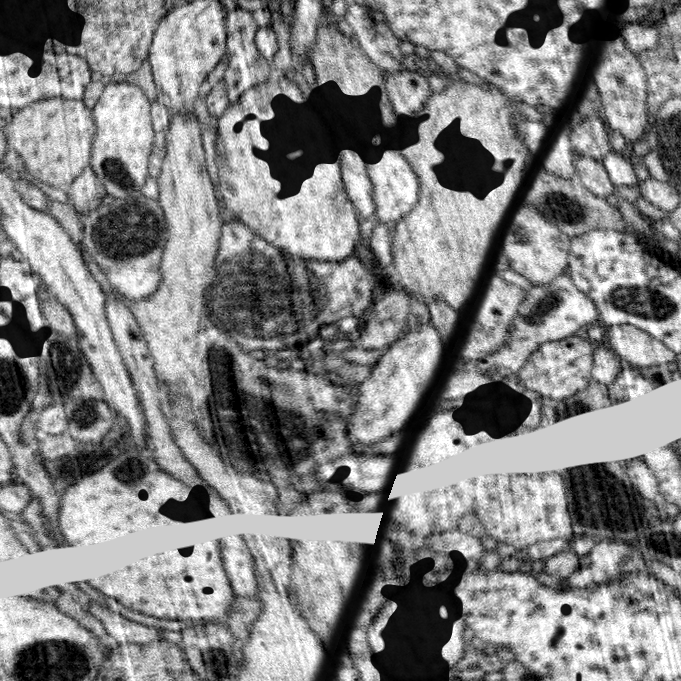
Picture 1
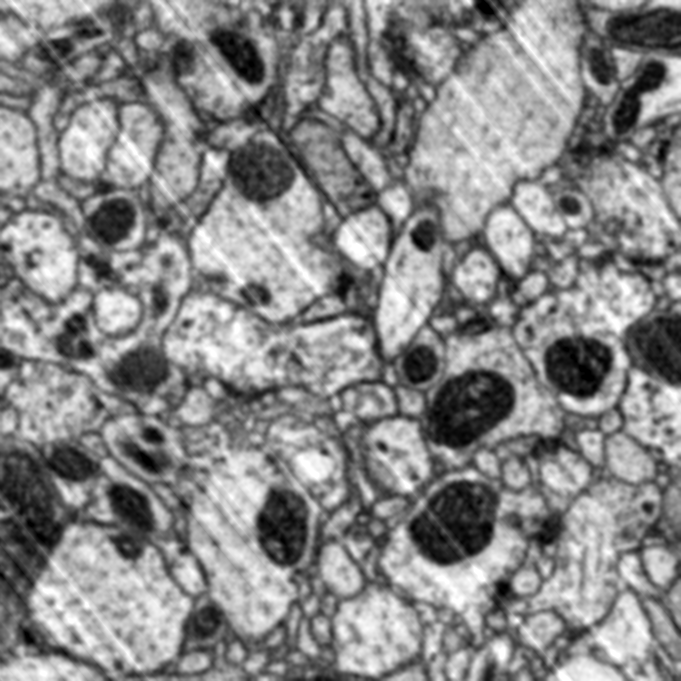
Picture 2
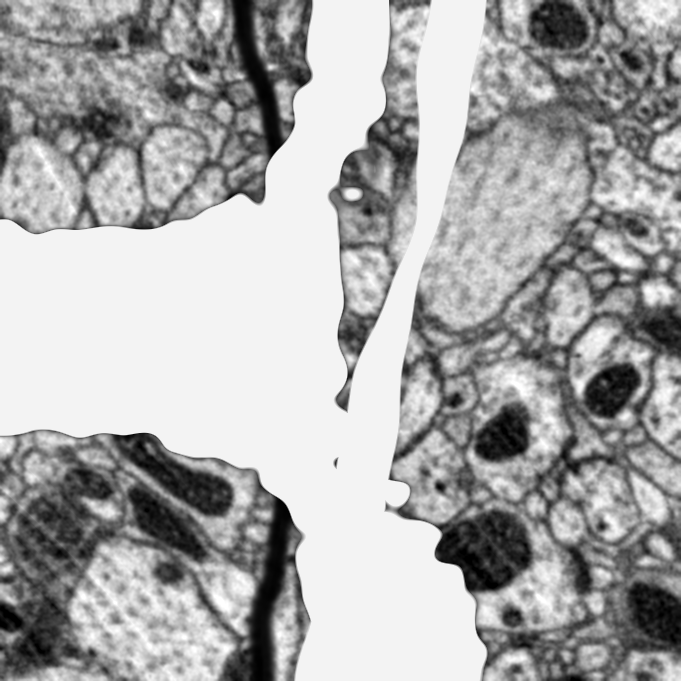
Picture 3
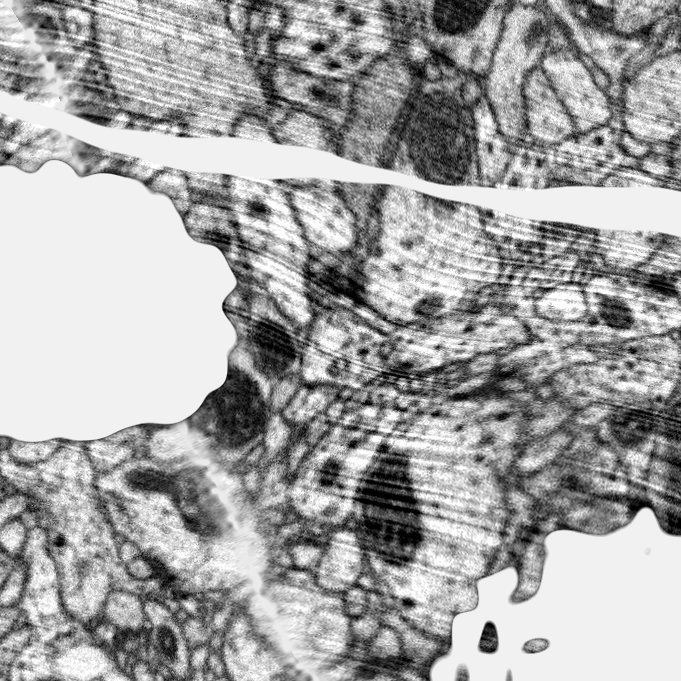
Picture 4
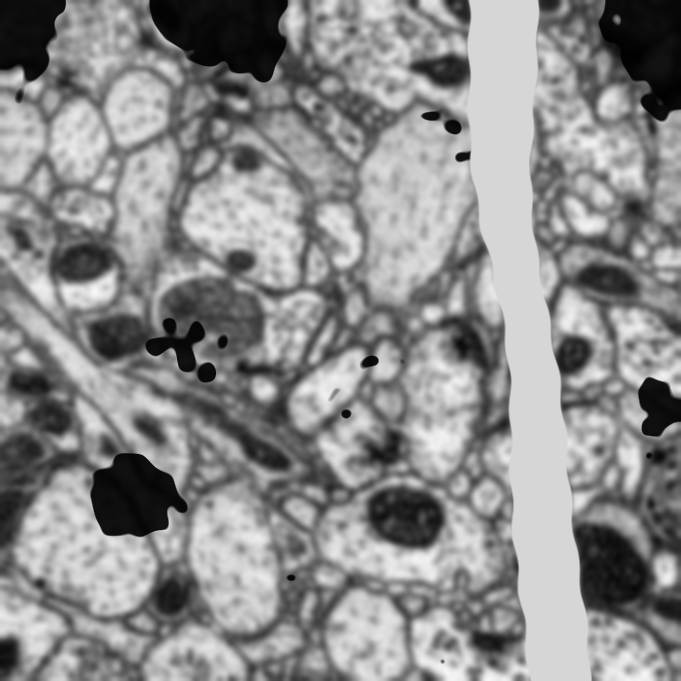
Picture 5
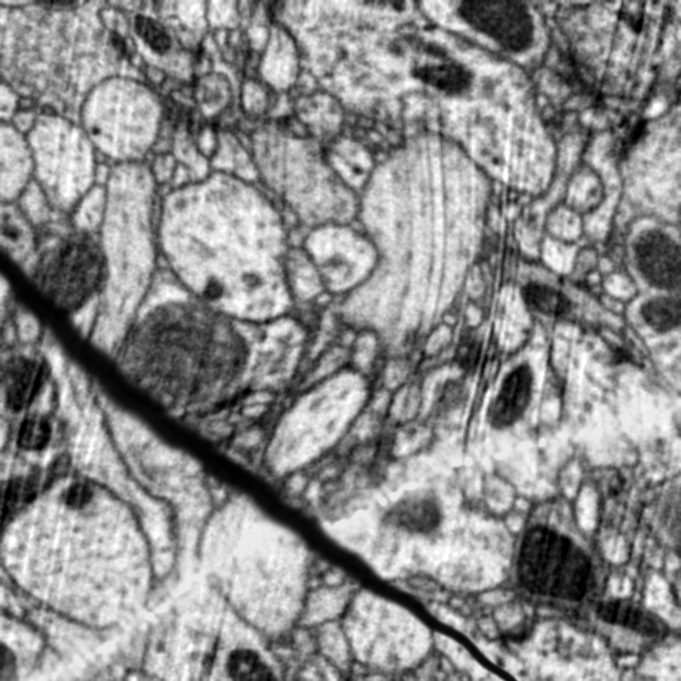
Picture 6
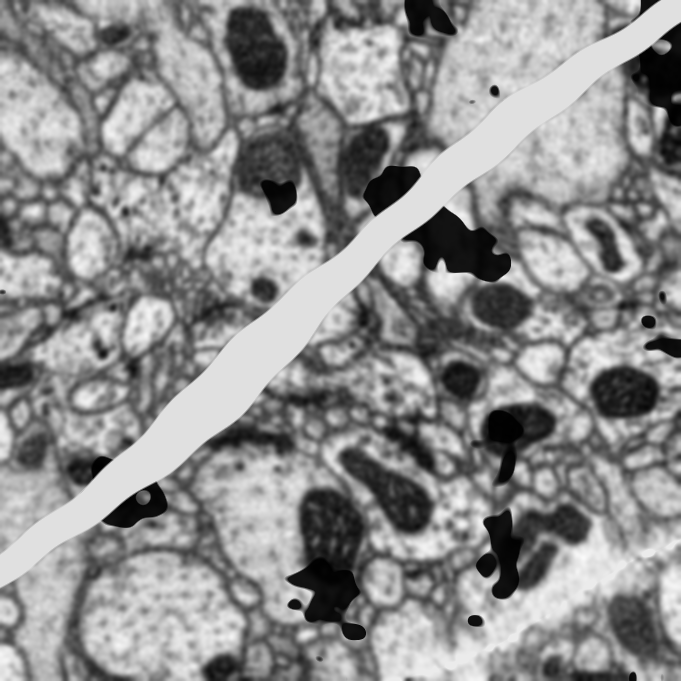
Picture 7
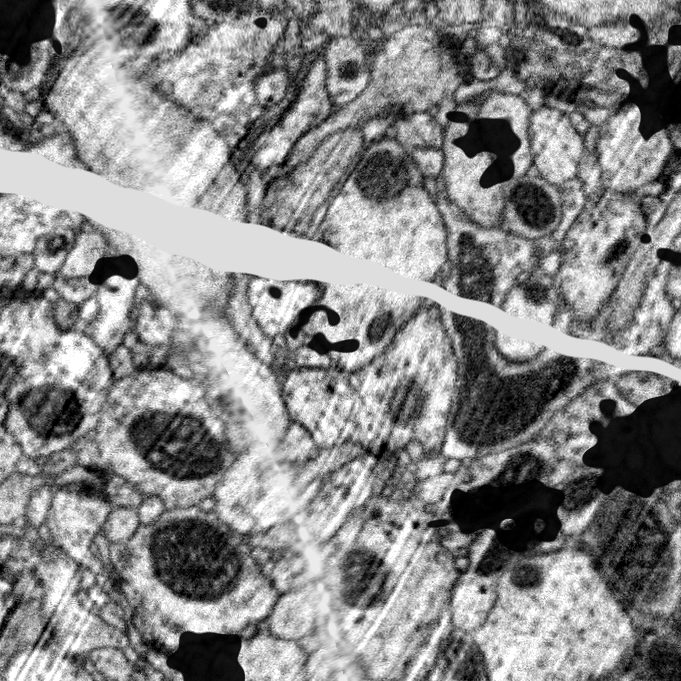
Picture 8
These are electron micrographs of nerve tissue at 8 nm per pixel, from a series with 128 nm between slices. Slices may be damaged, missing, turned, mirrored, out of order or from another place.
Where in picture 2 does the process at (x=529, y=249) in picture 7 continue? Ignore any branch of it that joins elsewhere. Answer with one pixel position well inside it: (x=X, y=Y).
(x=507, y=234)

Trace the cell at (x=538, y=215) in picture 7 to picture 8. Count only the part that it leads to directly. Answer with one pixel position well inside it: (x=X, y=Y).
(x=84, y=260)

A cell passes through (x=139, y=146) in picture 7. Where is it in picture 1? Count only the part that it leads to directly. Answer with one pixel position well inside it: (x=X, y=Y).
(x=185, y=47)

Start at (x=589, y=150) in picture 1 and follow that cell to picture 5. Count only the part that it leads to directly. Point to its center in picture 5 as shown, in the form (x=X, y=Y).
(x=595, y=192)

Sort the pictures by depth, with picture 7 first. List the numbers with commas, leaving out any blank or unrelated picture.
7, 4, 2, 8, 3, 5, 6, 1

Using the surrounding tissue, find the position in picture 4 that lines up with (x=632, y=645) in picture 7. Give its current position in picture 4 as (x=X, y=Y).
(x=83, y=596)

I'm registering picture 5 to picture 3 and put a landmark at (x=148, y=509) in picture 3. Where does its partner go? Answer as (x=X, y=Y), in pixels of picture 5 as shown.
(x=108, y=441)

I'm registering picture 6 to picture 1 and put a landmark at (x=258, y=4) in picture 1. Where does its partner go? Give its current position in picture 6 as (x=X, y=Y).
(x=202, y=103)

